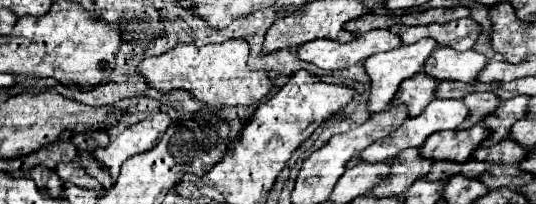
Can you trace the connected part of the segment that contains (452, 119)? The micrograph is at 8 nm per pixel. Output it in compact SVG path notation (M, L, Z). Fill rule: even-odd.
M433 99L421 115L417 117L409 117L399 129L395 129L389 137L383 137L381 141L375 141L373 145L369 145L363 153L361 159L367 163L379 163L379 161L391 161L397 153L401 153L407 147L421 147L425 143L425 139L435 133L435 131L445 131L445 129L457 129L465 119L467 119L469 111L463 105L461 99Z

